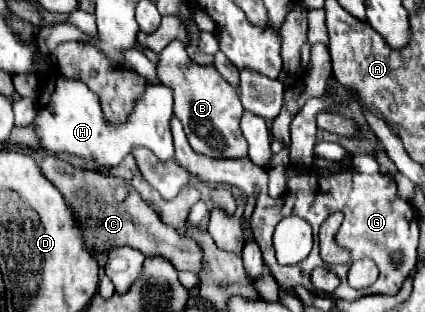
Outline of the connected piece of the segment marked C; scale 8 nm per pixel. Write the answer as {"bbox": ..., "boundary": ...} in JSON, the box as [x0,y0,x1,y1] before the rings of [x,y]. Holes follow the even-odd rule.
{"bbox":[42,157,204,275],"boundary":[[[44,157],[42,161],[42,173],[56,185],[56,189],[66,197],[66,201],[72,205],[76,219],[80,225],[84,225],[86,231],[86,239],[92,247],[100,249],[100,251],[108,251],[110,245],[112,247],[120,247],[120,245],[132,245],[134,249],[140,249],[144,255],[152,257],[152,255],[162,255],[168,261],[172,261],[172,265],[178,271],[192,271],[194,275],[200,275],[204,269],[204,253],[202,247],[188,235],[178,233],[174,227],[162,223],[158,219],[158,215],[142,201],[142,197],[138,195],[136,189],[130,187],[130,183],[126,183],[124,179],[118,177],[104,177],[96,171],[88,171],[82,167],[76,167],[72,163],[66,163],[58,157]],[[118,185],[128,187],[130,195],[124,203],[118,203],[114,199],[114,189]]]}

